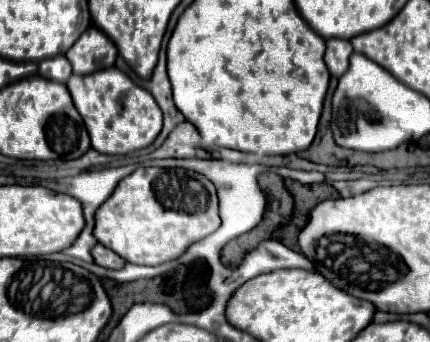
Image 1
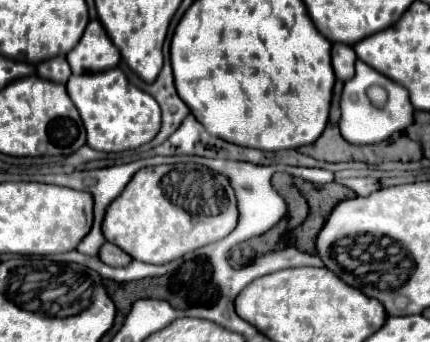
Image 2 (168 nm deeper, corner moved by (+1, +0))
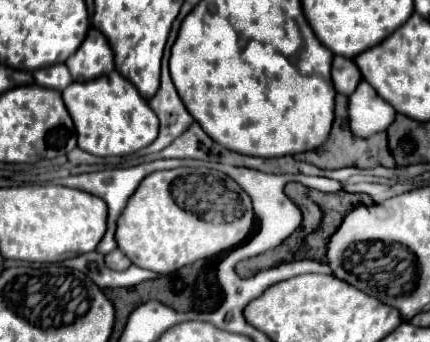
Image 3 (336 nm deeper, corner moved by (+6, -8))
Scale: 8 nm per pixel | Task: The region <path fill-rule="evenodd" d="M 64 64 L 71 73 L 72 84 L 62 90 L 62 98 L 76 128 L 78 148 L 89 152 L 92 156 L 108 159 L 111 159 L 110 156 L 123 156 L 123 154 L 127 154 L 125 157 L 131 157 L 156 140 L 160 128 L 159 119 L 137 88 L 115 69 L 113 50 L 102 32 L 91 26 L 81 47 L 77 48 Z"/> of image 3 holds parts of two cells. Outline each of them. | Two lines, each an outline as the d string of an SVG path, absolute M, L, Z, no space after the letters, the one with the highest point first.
M90 27L80 48L66 62L74 82L83 82L105 76L115 70L113 50L97 28Z
M117 69L97 79L74 82L62 90L63 103L68 109L76 128L78 148L92 156L131 157L153 143L159 134L160 123L149 103L133 84Z

